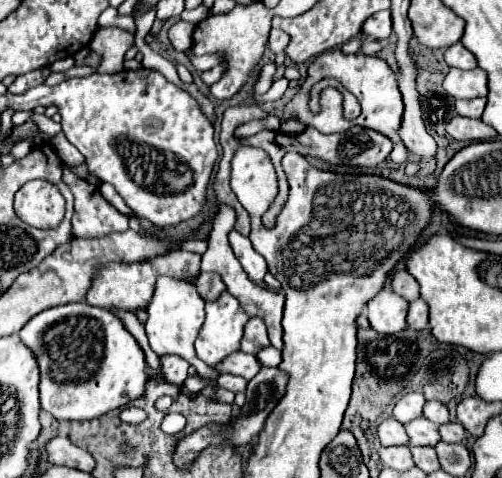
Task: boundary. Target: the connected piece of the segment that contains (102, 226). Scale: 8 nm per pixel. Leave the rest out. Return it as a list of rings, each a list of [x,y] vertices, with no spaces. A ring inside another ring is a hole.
[[[73,171],[63,173],[63,181],[73,187],[75,215],[73,235],[75,237],[99,237],[127,229],[127,217],[119,213],[109,201],[103,199],[99,187],[77,177]]]

